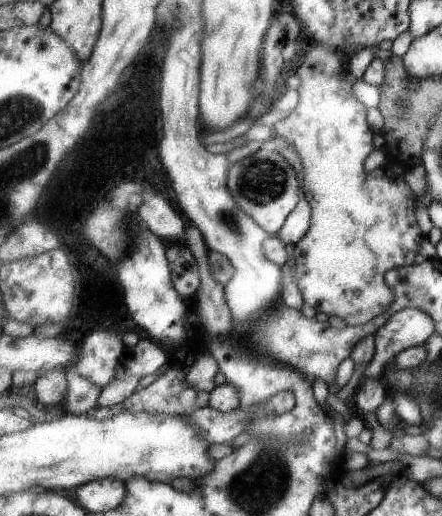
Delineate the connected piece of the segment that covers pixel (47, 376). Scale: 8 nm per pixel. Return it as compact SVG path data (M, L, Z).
M59 369L43 371L34 383L34 389L37 402L42 406L59 405L69 391L67 374Z

